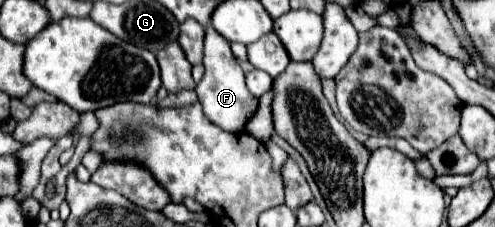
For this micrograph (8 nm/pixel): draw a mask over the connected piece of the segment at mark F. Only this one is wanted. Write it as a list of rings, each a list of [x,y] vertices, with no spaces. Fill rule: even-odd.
[[[212,26],[206,28],[206,38],[204,38],[204,68],[206,72],[200,84],[196,84],[196,94],[204,108],[206,118],[210,118],[210,122],[214,122],[226,132],[232,134],[244,132],[246,122],[254,116],[258,108],[258,98],[248,92],[244,84],[244,72],[230,50],[230,42],[222,38]]]

